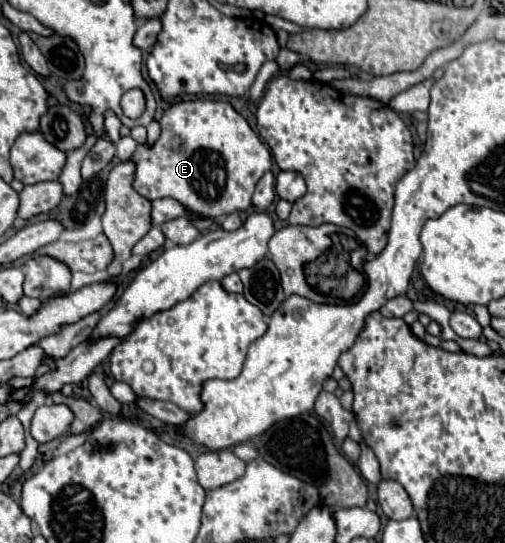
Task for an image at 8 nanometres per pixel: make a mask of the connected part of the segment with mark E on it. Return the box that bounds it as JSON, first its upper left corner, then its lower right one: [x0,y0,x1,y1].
[132,99,272,217]

